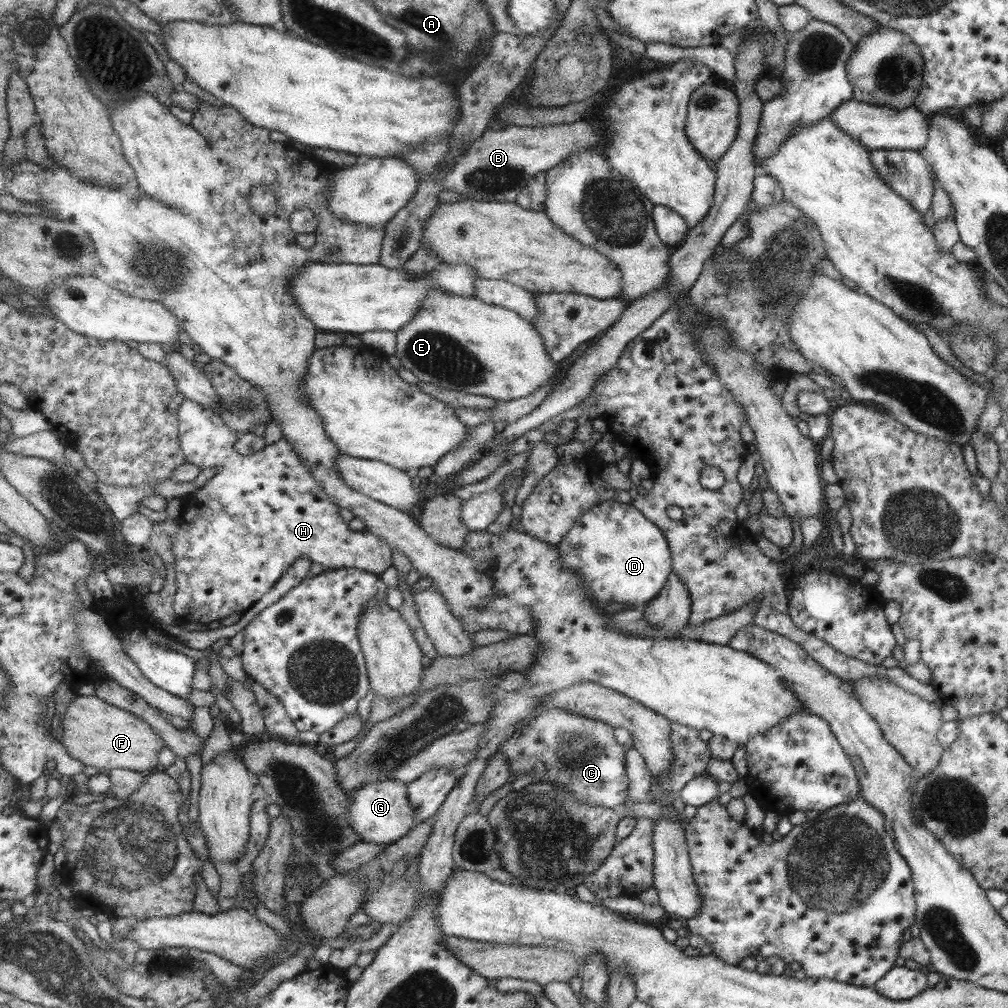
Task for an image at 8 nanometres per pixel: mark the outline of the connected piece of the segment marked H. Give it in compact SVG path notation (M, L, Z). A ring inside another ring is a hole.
M187 399L185 403L180 407L180 439L184 453L186 454L186 460L188 463L195 464L201 469L215 468L217 473L214 477L209 479L207 483L190 494L183 506L183 514L177 520L179 523L179 530L174 536L173 543L173 556L175 557L176 577L178 584L178 593L176 594L175 608L177 617L180 620L187 620L187 622L202 623L204 625L209 622L215 622L215 620L222 620L241 612L241 614L249 611L259 600L265 596L265 593L269 592L276 584L281 580L281 577L299 560L305 558L308 562L320 564L325 569L346 569L346 568L360 568L367 572L380 575L385 572L389 566L393 566L393 554L391 553L391 547L387 544L386 540L383 540L380 536L373 534L369 531L357 532L350 527L349 516L344 512L337 503L334 503L332 496L324 491L322 484L315 479L313 472L309 466L303 464L301 456L297 452L297 449L285 438L281 438L272 445L267 445L261 452L256 452L252 456L243 456L239 454L235 448L239 434L233 432L220 417L217 412L211 410L209 406L203 406L203 404L197 404L197 402Z

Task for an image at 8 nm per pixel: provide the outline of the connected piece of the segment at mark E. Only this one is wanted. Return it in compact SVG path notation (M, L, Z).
M435 285L428 290L415 316L398 334L396 357L420 381L446 390L511 401L557 378L545 353L541 333L513 309L493 306L472 296L457 296Z

